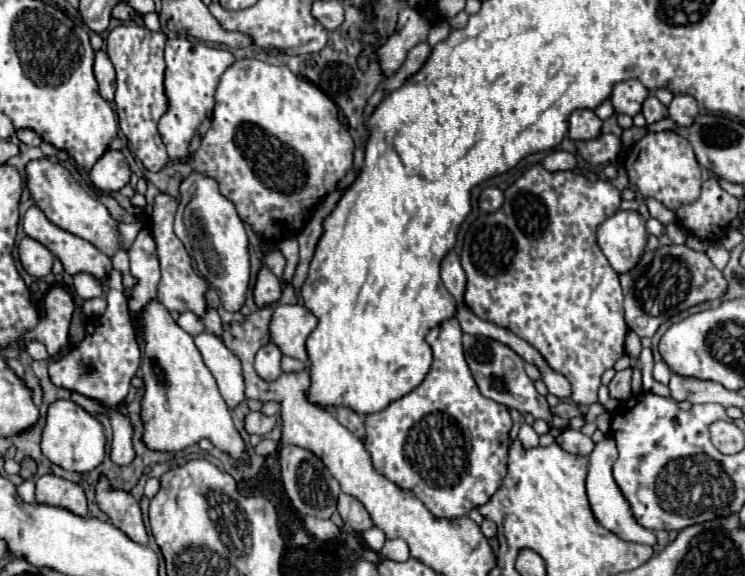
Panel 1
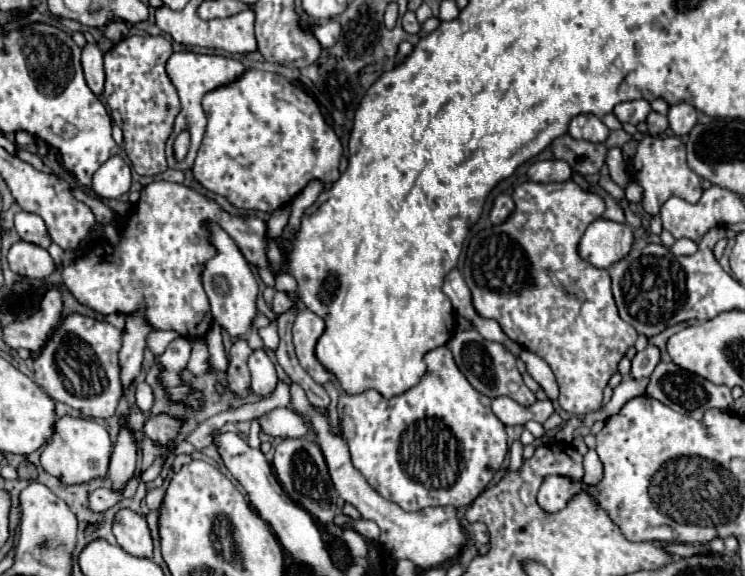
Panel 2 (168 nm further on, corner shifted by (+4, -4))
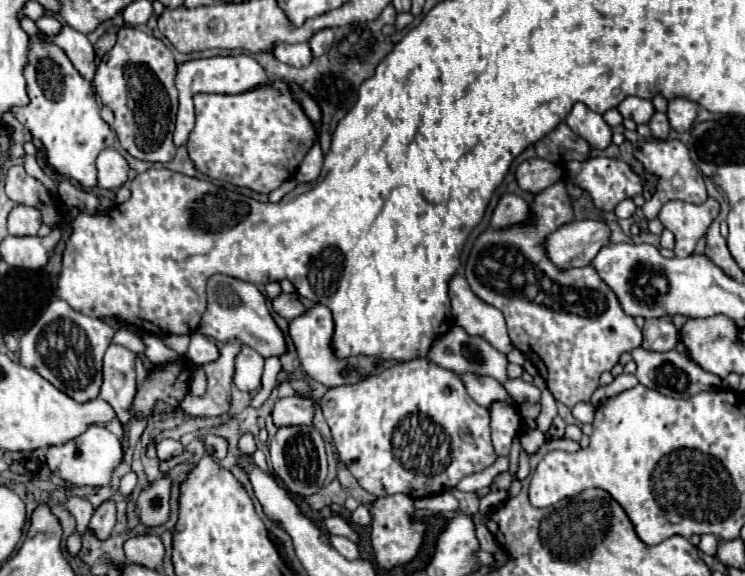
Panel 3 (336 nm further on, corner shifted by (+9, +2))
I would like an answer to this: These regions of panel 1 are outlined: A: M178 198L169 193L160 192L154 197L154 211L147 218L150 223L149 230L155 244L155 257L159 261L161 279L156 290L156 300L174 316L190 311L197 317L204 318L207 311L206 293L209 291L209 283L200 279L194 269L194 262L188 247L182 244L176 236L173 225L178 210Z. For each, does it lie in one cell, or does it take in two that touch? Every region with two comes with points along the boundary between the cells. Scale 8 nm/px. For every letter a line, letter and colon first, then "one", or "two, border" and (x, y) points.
A: one

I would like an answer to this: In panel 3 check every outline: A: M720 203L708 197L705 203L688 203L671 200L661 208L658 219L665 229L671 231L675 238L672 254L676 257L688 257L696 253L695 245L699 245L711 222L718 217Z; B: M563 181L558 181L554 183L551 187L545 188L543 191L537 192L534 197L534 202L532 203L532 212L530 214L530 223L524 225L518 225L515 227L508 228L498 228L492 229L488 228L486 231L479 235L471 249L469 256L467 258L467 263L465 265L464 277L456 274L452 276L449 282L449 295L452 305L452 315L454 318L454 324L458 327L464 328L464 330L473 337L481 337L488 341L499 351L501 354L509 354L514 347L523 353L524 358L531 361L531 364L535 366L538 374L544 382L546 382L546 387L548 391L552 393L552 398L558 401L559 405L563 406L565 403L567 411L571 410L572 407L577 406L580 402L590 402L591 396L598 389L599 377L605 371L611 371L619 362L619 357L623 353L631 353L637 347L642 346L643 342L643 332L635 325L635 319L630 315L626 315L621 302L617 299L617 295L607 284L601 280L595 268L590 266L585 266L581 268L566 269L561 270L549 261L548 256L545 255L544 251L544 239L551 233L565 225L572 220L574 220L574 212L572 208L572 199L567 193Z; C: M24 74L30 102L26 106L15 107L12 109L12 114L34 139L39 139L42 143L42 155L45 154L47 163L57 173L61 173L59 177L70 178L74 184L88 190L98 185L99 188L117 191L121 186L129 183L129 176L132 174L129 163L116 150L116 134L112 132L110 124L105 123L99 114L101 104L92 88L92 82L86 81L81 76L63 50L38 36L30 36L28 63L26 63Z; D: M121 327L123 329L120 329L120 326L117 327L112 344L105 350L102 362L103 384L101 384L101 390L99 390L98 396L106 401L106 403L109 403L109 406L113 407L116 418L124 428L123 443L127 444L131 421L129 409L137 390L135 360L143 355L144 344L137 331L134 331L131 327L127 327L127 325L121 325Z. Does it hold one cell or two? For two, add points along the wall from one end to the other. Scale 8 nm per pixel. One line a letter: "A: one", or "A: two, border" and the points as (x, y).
A: one
B: two, border (463, 278), (482, 300), (492, 304), (500, 312), (504, 318), (507, 336), (514, 346)
C: two, border (115, 147), (105, 148), (96, 157), (95, 166), (98, 184)
D: two, border (112, 344), (121, 344), (139, 355)

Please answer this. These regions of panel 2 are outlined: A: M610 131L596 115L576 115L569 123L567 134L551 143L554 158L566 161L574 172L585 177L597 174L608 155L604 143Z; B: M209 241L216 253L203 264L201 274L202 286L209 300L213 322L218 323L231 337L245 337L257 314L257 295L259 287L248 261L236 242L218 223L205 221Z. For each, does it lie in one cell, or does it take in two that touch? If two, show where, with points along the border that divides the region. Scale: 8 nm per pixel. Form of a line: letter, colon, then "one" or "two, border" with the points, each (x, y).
A: two, border (567, 134), (576, 139), (603, 143)
B: one

